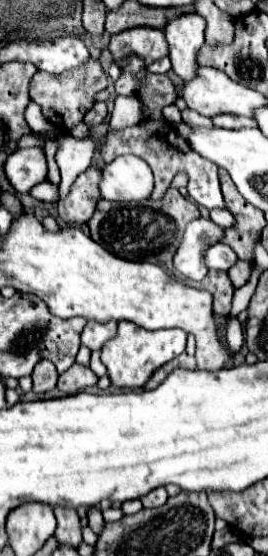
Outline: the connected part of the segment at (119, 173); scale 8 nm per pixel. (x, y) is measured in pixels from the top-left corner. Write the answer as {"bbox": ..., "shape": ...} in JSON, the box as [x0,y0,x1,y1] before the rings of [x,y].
{"bbox":[99,155,153,201],"shape":[[[121,155],[105,165],[99,189],[109,201],[143,201],[153,191],[153,173],[139,157]]]}

